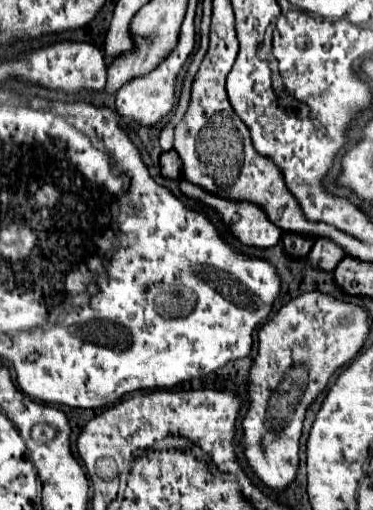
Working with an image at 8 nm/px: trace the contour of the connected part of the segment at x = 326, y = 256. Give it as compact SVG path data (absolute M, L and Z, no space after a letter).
M318 237L310 255L308 255L310 263L318 265L322 271L334 271L338 261L342 261L342 257L344 257L344 249L338 247L328 237Z

